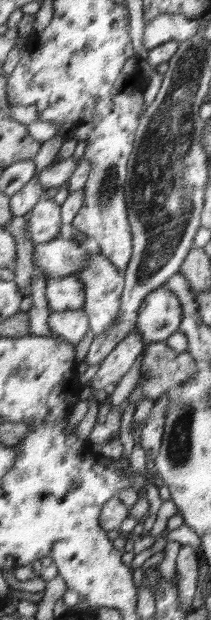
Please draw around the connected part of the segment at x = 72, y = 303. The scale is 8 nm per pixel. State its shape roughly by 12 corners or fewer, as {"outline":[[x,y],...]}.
{"outline":[[78,276],[49,280],[54,312],[85,309]]}

